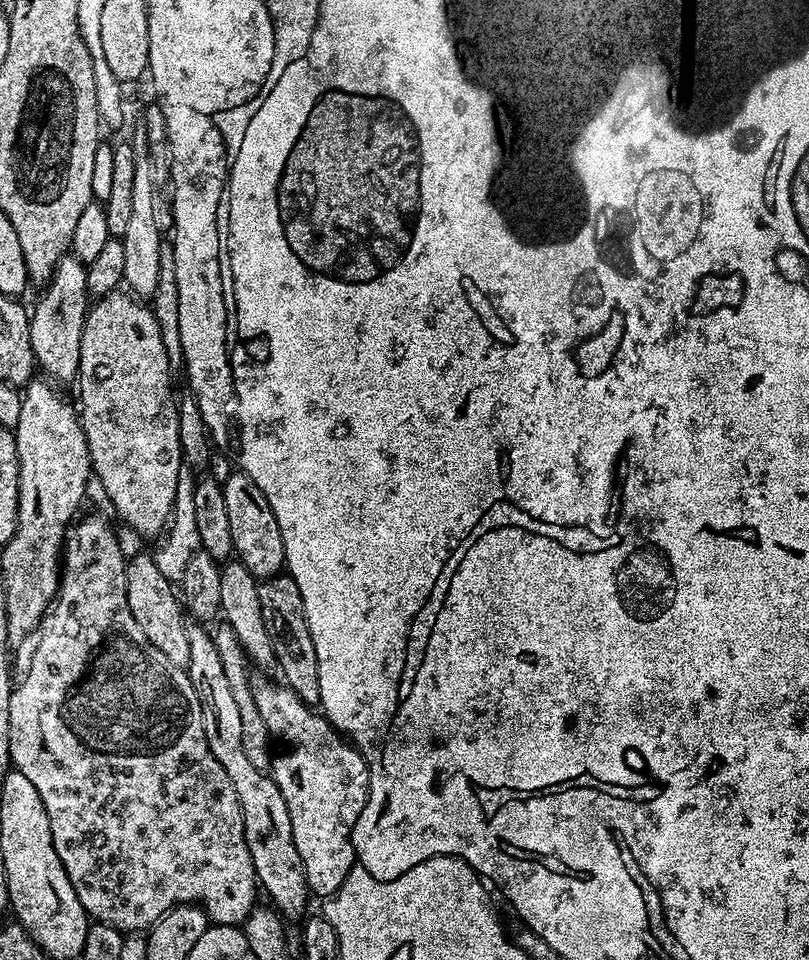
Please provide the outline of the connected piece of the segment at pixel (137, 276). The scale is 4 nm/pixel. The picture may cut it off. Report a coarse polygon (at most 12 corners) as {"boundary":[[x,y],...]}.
{"boundary":[[143,130],[133,131],[134,183],[124,284],[151,298],[162,248],[156,172]]}

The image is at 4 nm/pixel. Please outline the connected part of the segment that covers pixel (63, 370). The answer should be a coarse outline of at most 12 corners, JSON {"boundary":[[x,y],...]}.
{"boundary":[[62,257],[30,312],[49,381],[80,375],[88,270]]}

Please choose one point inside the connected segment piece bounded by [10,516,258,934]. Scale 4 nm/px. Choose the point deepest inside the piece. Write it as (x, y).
(109, 731)

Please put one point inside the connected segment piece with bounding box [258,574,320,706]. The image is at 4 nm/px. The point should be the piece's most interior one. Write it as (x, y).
(282, 611)

